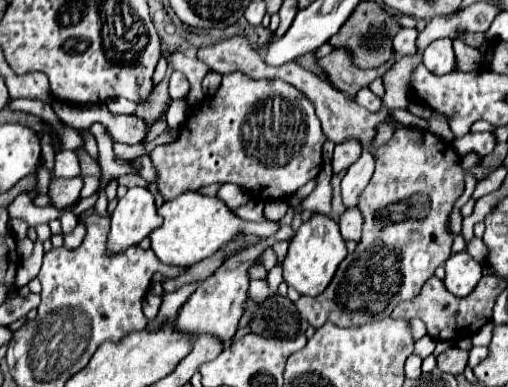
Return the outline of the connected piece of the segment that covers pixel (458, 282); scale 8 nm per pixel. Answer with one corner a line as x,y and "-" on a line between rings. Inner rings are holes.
466,251
450,255
446,261
446,277
444,283
448,291
456,297
468,295
482,277
482,265
474,261

